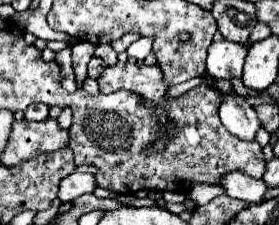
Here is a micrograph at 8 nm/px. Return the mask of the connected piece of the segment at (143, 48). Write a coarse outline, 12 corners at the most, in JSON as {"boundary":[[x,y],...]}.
{"boundary":[[139,38],[127,48],[129,56],[143,60],[153,44],[153,38]]}

